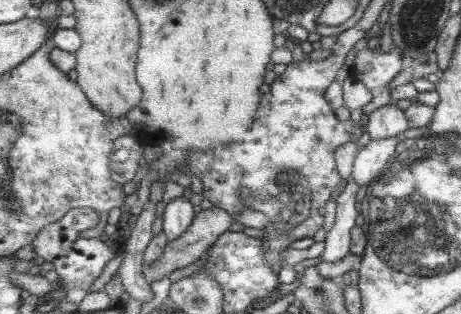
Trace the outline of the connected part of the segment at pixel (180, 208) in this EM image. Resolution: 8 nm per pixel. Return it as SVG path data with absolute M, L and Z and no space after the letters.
M174 198L164 209L162 214L161 234L167 242L177 240L190 227L195 216L189 200Z

